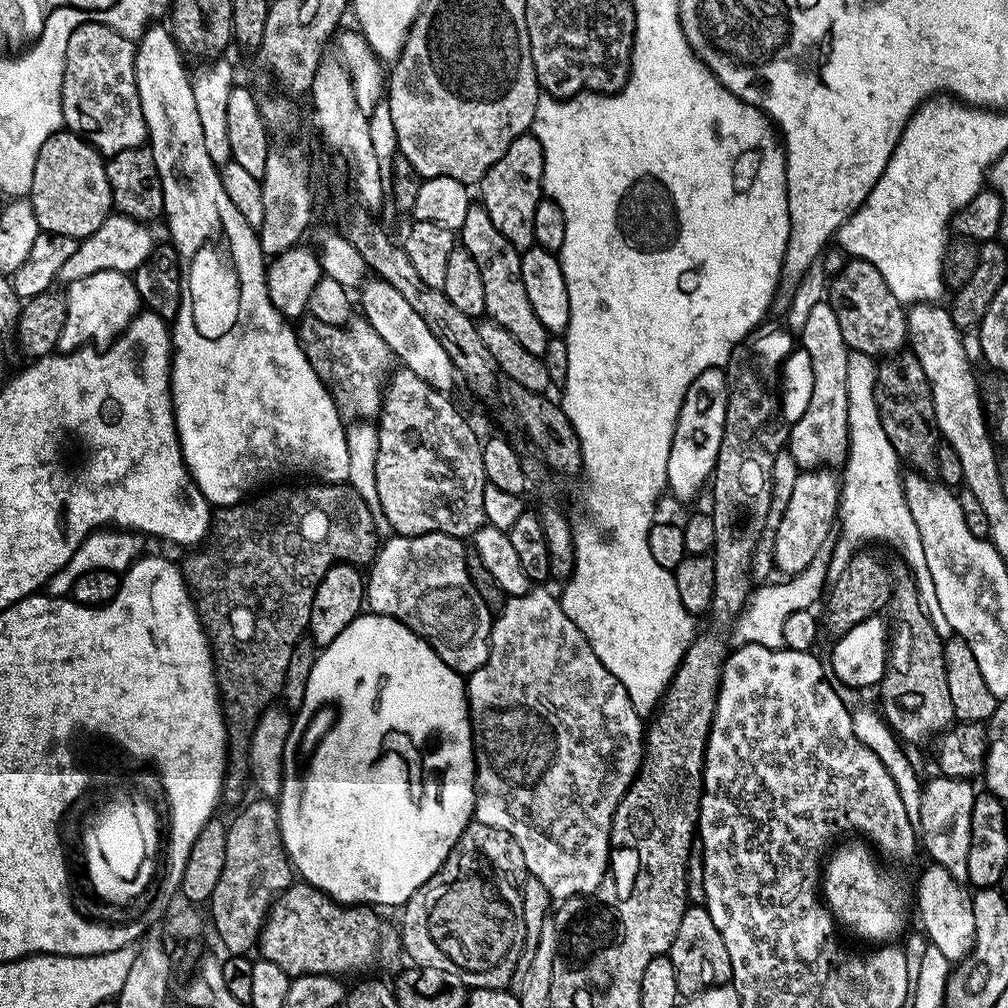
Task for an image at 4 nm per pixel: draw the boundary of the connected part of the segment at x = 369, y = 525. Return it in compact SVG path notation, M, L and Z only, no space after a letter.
M311 482L305 488L280 488L277 492L268 492L265 496L260 496L261 494L253 495L251 498L245 499L243 502L238 504L231 504L229 508L220 508L219 511L215 513L212 527L206 537L206 539L197 547L195 550L189 551L192 552L189 554L185 560L182 560L182 571L184 574L185 580L188 581L188 590L192 594L193 600L196 601L196 613L200 616L200 622L204 626L204 632L208 635L207 643L212 645L212 658L216 665L216 682L220 686L220 699L224 706L224 725L228 728L228 750L230 753L230 763L226 768L226 775L224 778L224 794L223 799L228 800L232 804L239 805L241 803L240 795L244 792L244 784L246 788L246 781L249 779L248 775L248 747L252 741L252 735L254 734L254 726L258 722L258 718L263 714L265 708L269 707L273 703L272 700L281 695L284 690L284 675L286 674L286 666L290 666L290 658L294 654L294 646L300 640L305 639L306 633L308 632L308 623L310 622L310 610L314 606L314 594L318 590L318 582L322 582L322 578L328 570L330 570L332 564L354 564L357 566L368 566L371 565L372 561L376 559L376 554L378 551L378 539L376 540L376 520L374 517L374 509L365 502L363 498L360 497L359 493L352 488L351 484L345 482L342 484L325 484L323 482Z

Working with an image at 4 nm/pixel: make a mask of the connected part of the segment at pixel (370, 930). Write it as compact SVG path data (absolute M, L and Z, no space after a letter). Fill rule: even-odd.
M293 882L272 902L268 916L264 919L264 929L260 932L258 952L261 957L274 962L290 977L335 976L343 977L343 972L360 972L376 960L380 952L380 939L384 932L380 929L380 916L375 907L367 904L340 904L331 900L322 890L303 882Z

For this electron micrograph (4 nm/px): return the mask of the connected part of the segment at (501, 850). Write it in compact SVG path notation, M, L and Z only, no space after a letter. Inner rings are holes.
M473 822L434 875L403 905L400 940L418 968L446 970L469 990L508 988L524 945L522 888L526 869L522 846L498 830Z

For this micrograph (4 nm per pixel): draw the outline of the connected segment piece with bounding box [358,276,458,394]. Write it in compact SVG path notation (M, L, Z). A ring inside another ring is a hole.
M376 276L361 283L358 295L358 306L363 310L363 317L386 342L389 351L398 356L399 363L435 389L445 394L449 393L456 380L458 382L456 367L437 336L426 325L426 320L414 310L414 306L411 306L394 286Z

